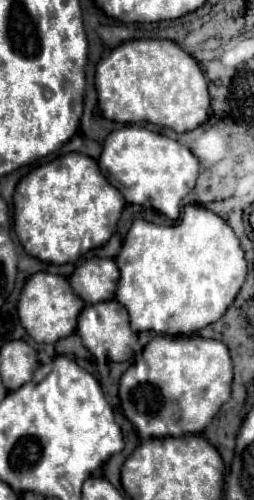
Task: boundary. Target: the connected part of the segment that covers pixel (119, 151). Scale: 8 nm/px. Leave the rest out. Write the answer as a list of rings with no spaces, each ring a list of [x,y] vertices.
[[[138,125],[114,129],[104,143],[98,163],[104,177],[120,189],[128,203],[152,207],[172,221],[178,219],[180,201],[194,189],[198,179],[198,159],[188,147]]]

